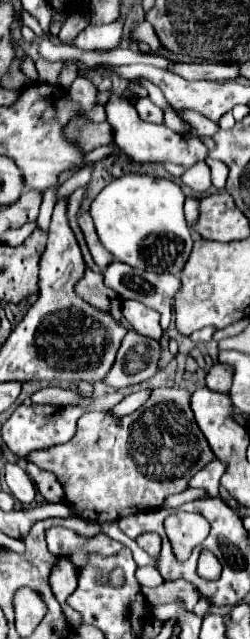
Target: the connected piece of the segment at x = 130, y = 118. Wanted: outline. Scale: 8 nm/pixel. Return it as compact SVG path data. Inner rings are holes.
M119 95L111 97L111 101L107 103L107 121L113 127L115 143L133 161L143 161L143 163L167 163L169 161L169 163L175 163L175 165L181 165L187 169L207 157L207 147L199 139L179 135L163 123L157 125L157 123L143 121L139 117L135 105L131 101L127 101L125 97L119 97Z

